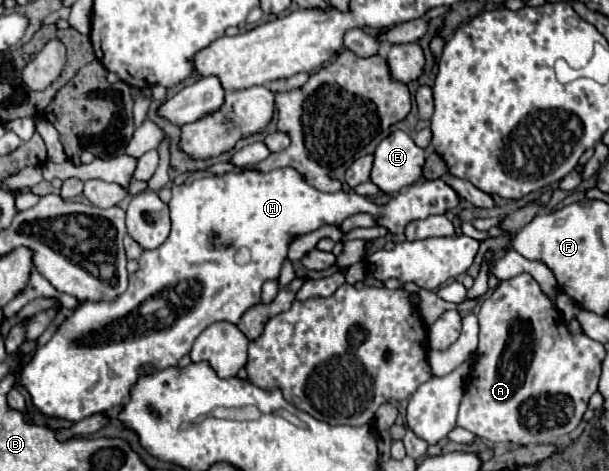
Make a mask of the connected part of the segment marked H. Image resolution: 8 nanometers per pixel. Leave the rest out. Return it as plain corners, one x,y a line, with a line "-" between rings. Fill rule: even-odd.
246,168
244,172
226,172
222,176
206,176
196,178
180,186
172,186
170,200
170,218
172,230
170,236
154,250
144,250
138,258
140,268
130,274
128,290
114,300
98,300
86,302
78,308
70,318
62,322
50,342
40,346
34,356
20,368
20,384
30,394
32,406
50,418
64,418
70,422
84,420
92,414
104,412
112,406
118,406
126,400
130,386
138,378
138,370
144,364
154,366
174,366
178,360
190,352
194,338
206,330
206,326
226,320
238,324
238,318
254,304
260,302
262,284
270,278
278,278
282,262
288,254
288,244
294,236
308,234
324,224
340,226
346,218
368,212
378,218
380,226
386,226
390,234
402,234
406,224
418,218
428,218
432,214
446,214
448,210
458,206
458,194
446,186
442,180
434,182
416,182
404,188
396,198
392,198
386,206
376,206
368,198
356,192
320,192
310,186
298,170
294,168
276,168
272,172
258,172
254,168
-
246,250
248,258
238,262
238,254
-
164,290
172,290
172,310
168,318
150,318
152,310
140,310
142,302
164,294

